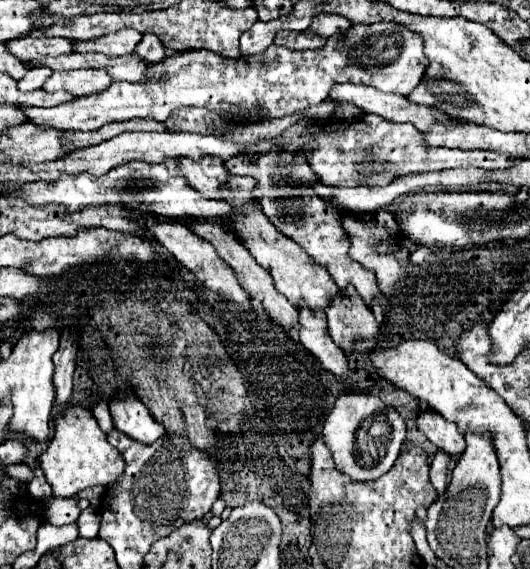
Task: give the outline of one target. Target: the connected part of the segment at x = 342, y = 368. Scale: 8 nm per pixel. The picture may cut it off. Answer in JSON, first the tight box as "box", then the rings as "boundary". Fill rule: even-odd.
{"box":[299,308,353,382],"boundary":[[[307,308],[299,312],[299,342],[321,362],[321,366],[343,382],[351,382],[353,372],[349,370],[347,358],[341,348],[335,346],[327,332],[325,314],[313,314]]]}

